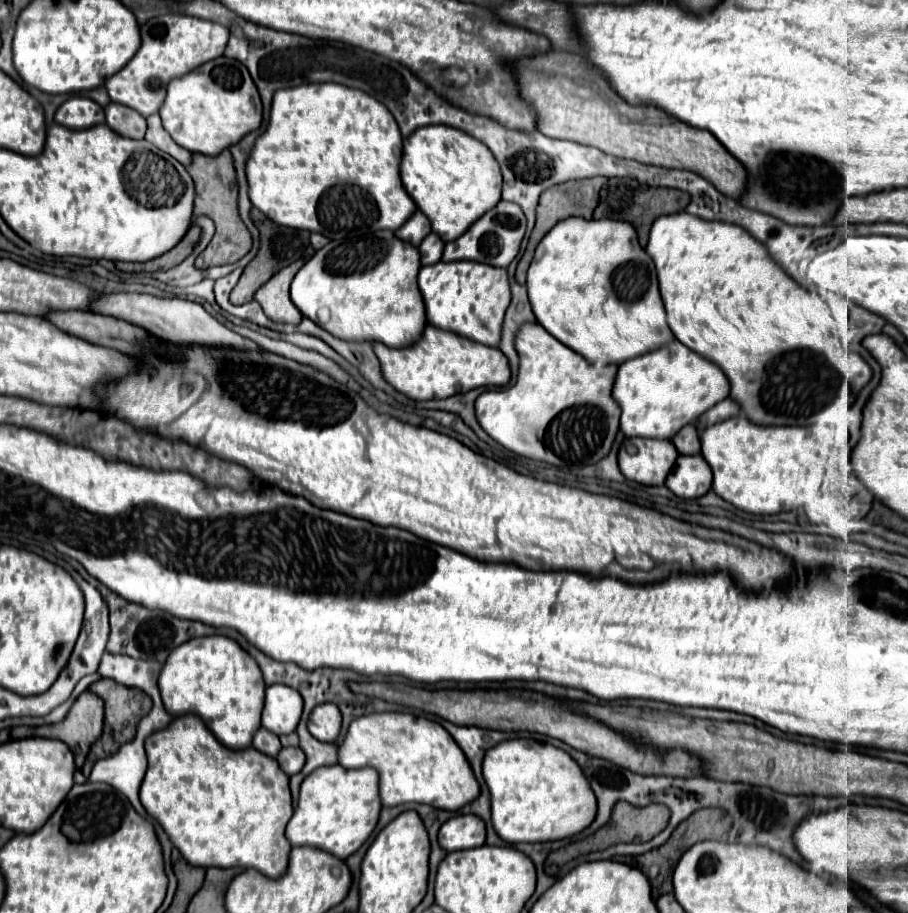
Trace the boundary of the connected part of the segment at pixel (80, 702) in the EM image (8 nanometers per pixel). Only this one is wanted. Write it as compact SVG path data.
M85 690L71 706L67 718L63 718L61 722L57 724L47 724L47 726L39 726L39 728L29 728L29 726L17 726L11 730L11 738L31 738L31 736L39 736L39 738L53 738L53 740L61 740L65 742L73 756L75 756L75 766L81 768L85 758L87 758L87 752L91 748L91 744L101 736L101 730L103 730L103 700L99 696L95 696L93 692Z

